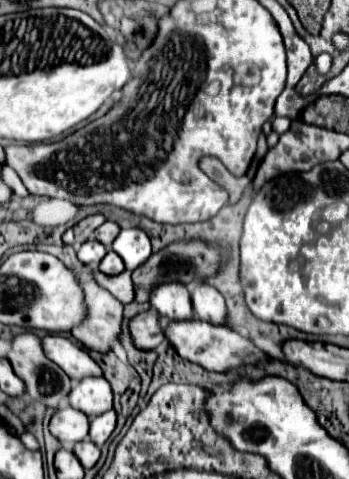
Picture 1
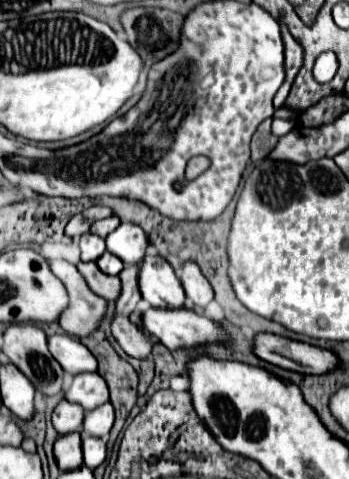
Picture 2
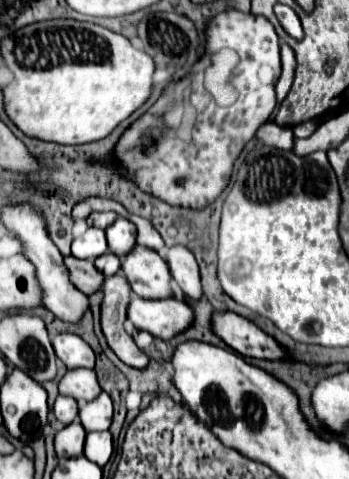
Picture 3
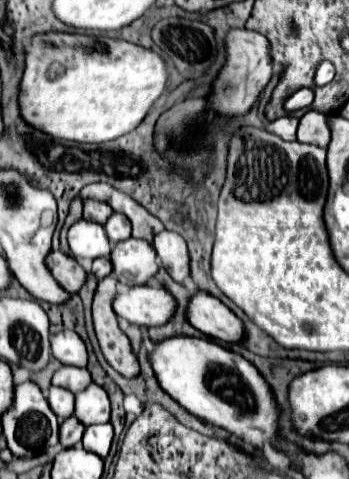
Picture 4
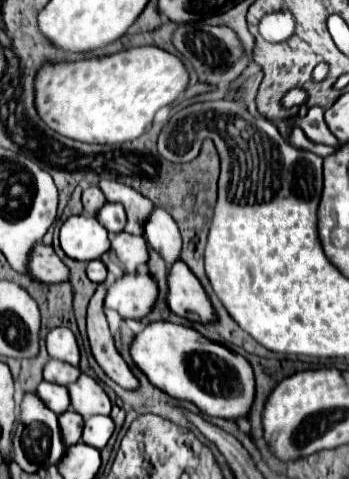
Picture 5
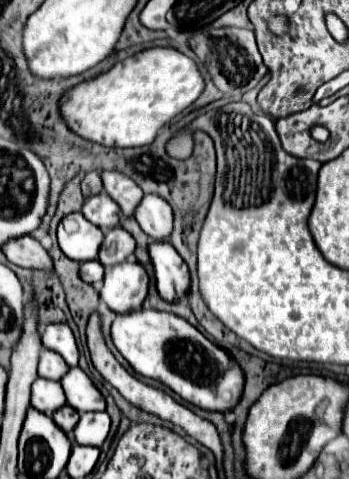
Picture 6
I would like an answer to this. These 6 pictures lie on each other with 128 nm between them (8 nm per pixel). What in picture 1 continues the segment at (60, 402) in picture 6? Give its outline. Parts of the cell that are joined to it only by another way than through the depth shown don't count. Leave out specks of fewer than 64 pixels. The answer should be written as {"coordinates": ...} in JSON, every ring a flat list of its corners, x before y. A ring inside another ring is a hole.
{"coordinates":[[72,406,60,408,50,420,50,432,62,442,62,446,72,448,88,436,88,416]]}

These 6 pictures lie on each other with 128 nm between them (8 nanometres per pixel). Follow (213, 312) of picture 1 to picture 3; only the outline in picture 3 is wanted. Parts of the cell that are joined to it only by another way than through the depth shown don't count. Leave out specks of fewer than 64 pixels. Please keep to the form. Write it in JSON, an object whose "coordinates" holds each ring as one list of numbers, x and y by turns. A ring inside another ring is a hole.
{"coordinates":[[176,244,168,248,166,262,172,278,178,282,182,292,190,298,200,298,202,286,200,286,200,274,198,274,198,264,194,254,186,246]]}

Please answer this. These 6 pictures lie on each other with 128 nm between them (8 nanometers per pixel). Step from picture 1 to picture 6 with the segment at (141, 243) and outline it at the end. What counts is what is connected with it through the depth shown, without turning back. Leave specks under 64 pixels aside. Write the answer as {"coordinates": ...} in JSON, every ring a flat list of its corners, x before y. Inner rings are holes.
{"coordinates":[[106,192,84,198,80,212,86,220,96,224,102,232,108,232,108,228,118,226,118,220,120,220,120,206,112,202]]}

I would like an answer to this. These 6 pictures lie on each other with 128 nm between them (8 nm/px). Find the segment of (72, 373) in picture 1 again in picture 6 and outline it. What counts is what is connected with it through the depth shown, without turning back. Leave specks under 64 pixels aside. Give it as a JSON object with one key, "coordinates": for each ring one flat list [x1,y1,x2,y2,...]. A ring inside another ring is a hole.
{"coordinates":[[48,324,42,340,44,348,58,352,68,366,78,366,78,346,68,324]]}

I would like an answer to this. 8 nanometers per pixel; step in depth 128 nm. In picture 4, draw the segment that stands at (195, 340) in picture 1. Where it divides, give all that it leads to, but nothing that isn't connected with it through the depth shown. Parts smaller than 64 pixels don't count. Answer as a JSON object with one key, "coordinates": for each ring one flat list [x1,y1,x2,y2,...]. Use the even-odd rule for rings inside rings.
{"coordinates":[[144,284,118,292,112,308,120,318,126,318,130,324,150,328,160,326,172,316,176,300,168,290]]}

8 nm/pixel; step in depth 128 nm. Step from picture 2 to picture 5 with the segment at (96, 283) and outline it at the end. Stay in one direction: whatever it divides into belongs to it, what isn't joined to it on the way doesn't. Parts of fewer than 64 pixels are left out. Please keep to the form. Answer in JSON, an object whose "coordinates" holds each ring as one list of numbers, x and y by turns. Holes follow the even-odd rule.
{"coordinates":[[36,244,28,254,28,272,36,280,44,280,46,284,56,284,60,280,68,280,68,268,56,256,52,246]]}

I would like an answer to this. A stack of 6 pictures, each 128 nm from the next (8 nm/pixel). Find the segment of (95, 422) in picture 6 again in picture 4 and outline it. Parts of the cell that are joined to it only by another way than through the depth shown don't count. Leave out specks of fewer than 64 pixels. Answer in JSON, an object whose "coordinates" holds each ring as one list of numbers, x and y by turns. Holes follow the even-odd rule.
{"coordinates":[[110,422,94,424,94,426,86,428,82,444,84,444,86,450,96,452,100,458,106,458,106,454,110,450,110,444,112,444,112,436,114,436,114,430,112,430]]}

